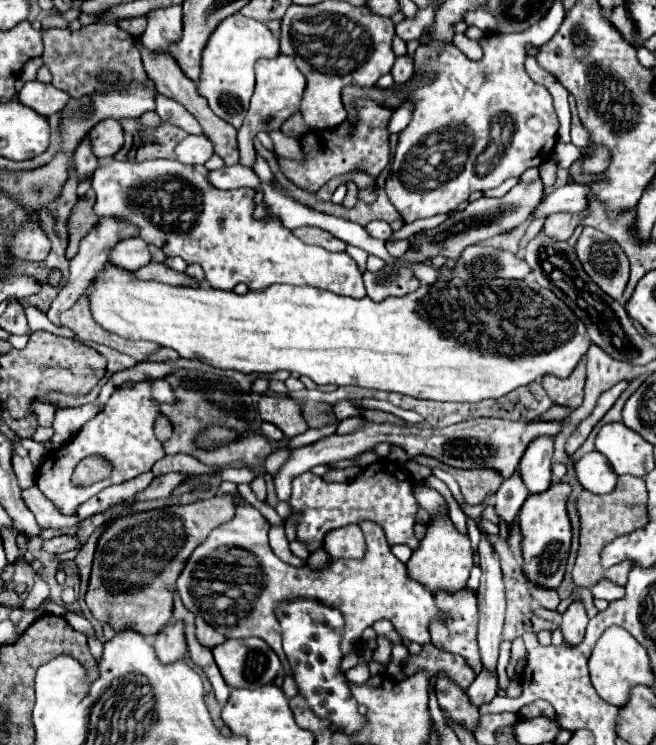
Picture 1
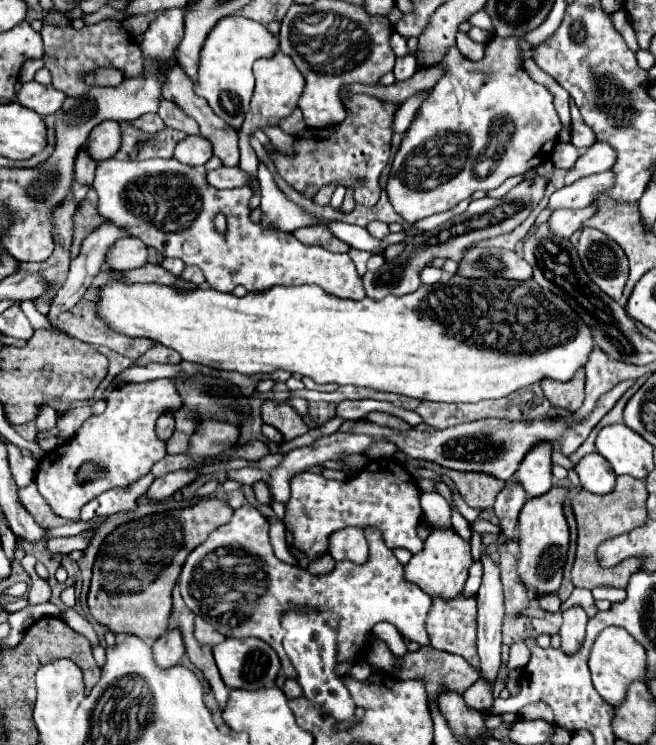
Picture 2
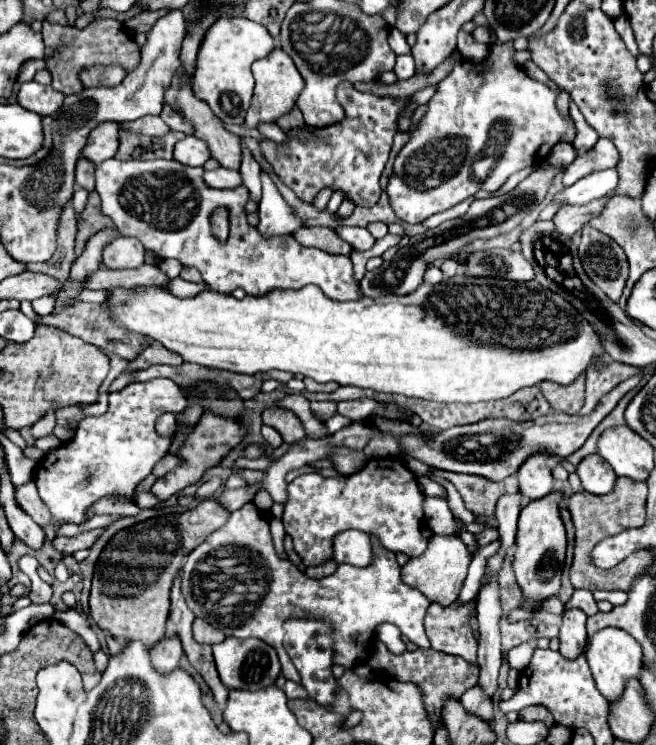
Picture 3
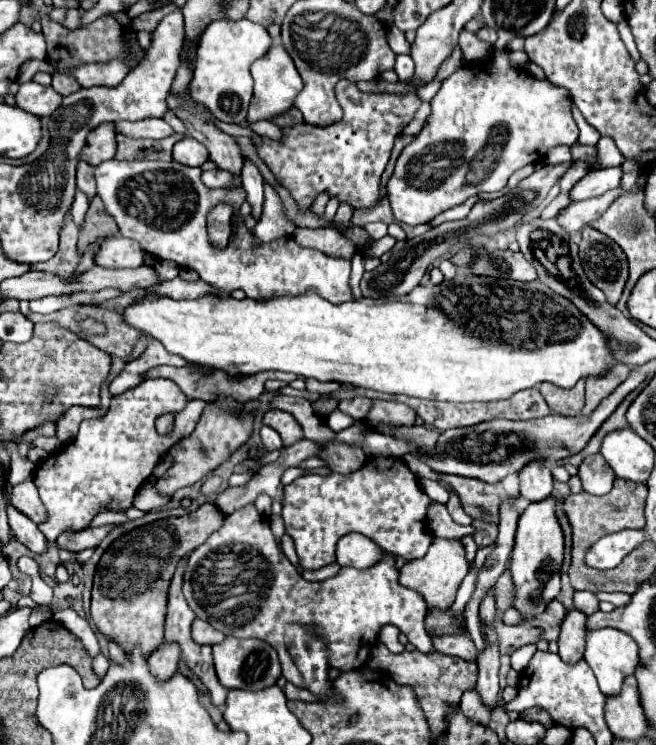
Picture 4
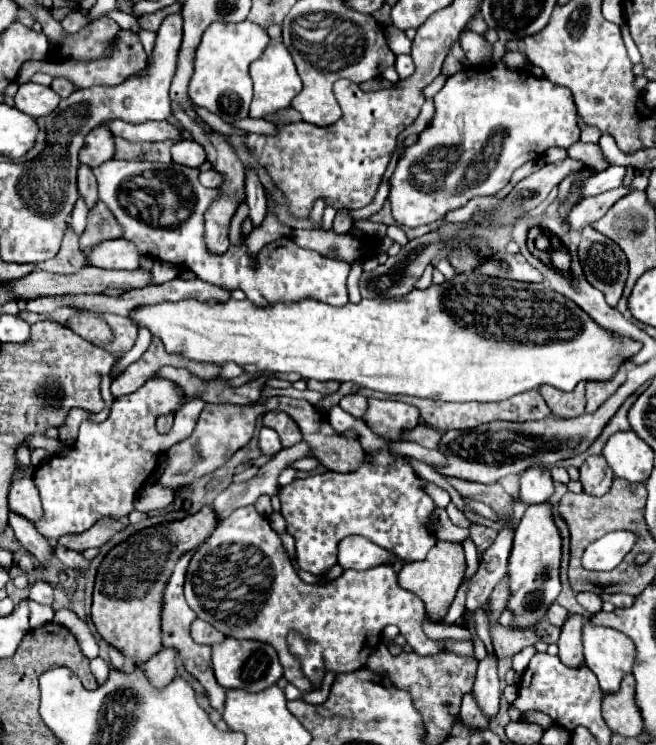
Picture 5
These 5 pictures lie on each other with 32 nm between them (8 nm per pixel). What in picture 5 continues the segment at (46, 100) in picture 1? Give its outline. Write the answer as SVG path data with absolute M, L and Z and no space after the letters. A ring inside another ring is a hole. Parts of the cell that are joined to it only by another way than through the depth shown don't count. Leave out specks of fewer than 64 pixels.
M26 82L20 84L16 96L14 96L16 108L40 118L40 116L48 116L52 114L52 110L56 110L56 106L60 104L60 96L50 88L50 86L42 86L42 84L34 84L34 82Z

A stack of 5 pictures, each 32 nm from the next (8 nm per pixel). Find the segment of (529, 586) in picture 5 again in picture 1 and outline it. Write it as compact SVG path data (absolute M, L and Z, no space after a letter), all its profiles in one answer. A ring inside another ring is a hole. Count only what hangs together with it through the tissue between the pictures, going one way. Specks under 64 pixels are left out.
M552 482L552 486L544 494L530 494L530 498L520 508L520 530L524 536L522 572L532 582L546 588L558 588L558 584L564 578L566 560L572 542L572 526L568 518L570 494L572 494L572 486L568 482Z

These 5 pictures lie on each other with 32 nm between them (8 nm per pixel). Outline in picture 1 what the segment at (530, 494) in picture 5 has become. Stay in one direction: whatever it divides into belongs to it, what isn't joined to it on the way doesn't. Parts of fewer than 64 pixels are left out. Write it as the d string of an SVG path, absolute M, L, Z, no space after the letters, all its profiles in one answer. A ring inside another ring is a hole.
M540 436L534 438L524 452L524 458L520 460L518 472L528 488L530 494L544 492L552 482L552 454L554 454L554 438L552 436Z

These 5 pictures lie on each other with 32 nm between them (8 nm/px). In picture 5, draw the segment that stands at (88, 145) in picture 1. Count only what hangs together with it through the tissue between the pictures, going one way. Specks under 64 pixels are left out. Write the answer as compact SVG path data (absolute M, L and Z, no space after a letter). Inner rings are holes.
M80 164L80 168L78 168L78 192L84 196L88 208L92 208L96 204L98 188L96 188L96 178L94 178L90 166Z

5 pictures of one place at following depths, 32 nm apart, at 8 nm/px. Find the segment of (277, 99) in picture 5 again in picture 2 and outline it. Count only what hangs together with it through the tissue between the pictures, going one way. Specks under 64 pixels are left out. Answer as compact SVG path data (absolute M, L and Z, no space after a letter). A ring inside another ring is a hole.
M278 52L274 54L272 58L260 58L254 62L254 76L256 76L256 88L254 88L254 96L252 96L252 104L250 104L250 110L244 118L244 124L238 132L238 140L240 140L240 168L246 170L252 178L254 178L254 184L252 184L252 190L258 192L258 186L256 186L256 166L258 166L258 158L250 146L250 138L252 138L252 132L254 130L262 130L262 128L268 128L268 126L280 126L280 120L284 120L286 116L290 116L296 108L298 108L298 100L300 100L300 94L304 90L304 76L300 74L300 70L294 66L292 58Z

